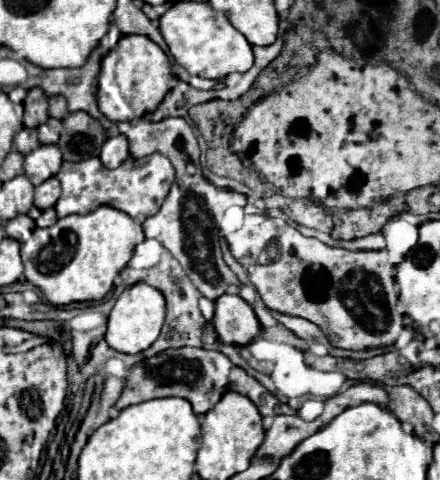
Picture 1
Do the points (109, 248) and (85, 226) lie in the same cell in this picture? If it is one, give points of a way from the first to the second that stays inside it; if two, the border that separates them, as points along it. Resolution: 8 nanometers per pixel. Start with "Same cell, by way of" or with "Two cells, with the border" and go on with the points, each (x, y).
Same cell, by way of (91, 243)

